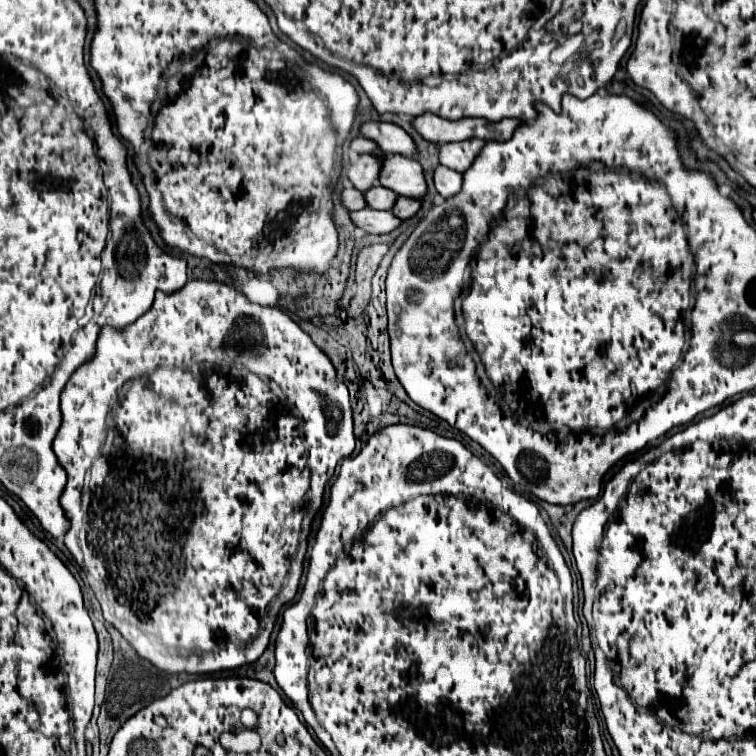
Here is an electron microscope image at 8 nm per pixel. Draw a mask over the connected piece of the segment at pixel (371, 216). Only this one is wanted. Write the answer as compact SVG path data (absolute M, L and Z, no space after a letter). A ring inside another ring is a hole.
M371 207L353 211L351 219L359 229L363 229L365 233L373 233L373 235L391 233L401 223L391 211L375 211Z

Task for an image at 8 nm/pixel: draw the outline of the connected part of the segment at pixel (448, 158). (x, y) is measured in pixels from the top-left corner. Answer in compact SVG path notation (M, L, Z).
M467 139L459 143L445 143L439 147L439 163L453 171L467 171L477 153L483 149L483 139Z

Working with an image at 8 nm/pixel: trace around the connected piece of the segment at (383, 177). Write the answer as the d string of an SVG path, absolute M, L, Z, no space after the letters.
M379 149L373 155L381 159L379 183L383 187L389 187L393 193L409 199L421 199L425 195L427 185L423 179L423 169L415 159L403 155L387 155Z

